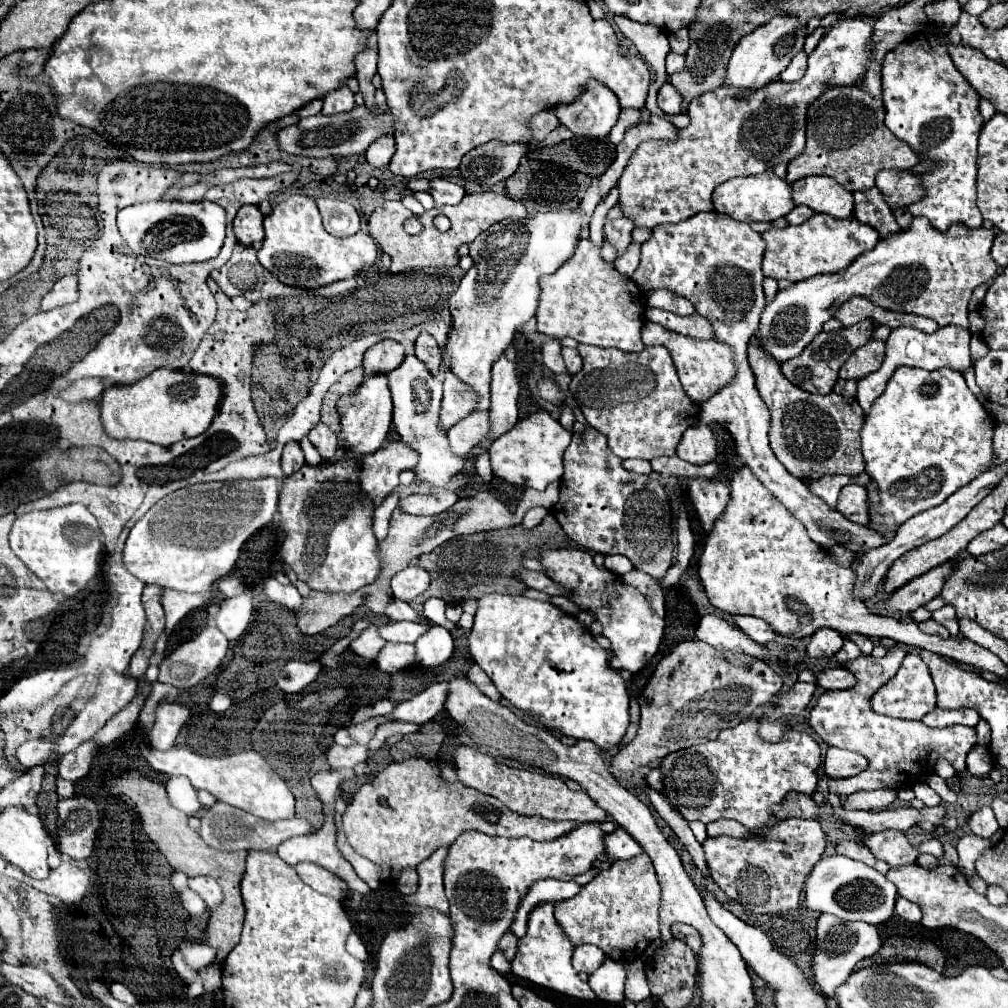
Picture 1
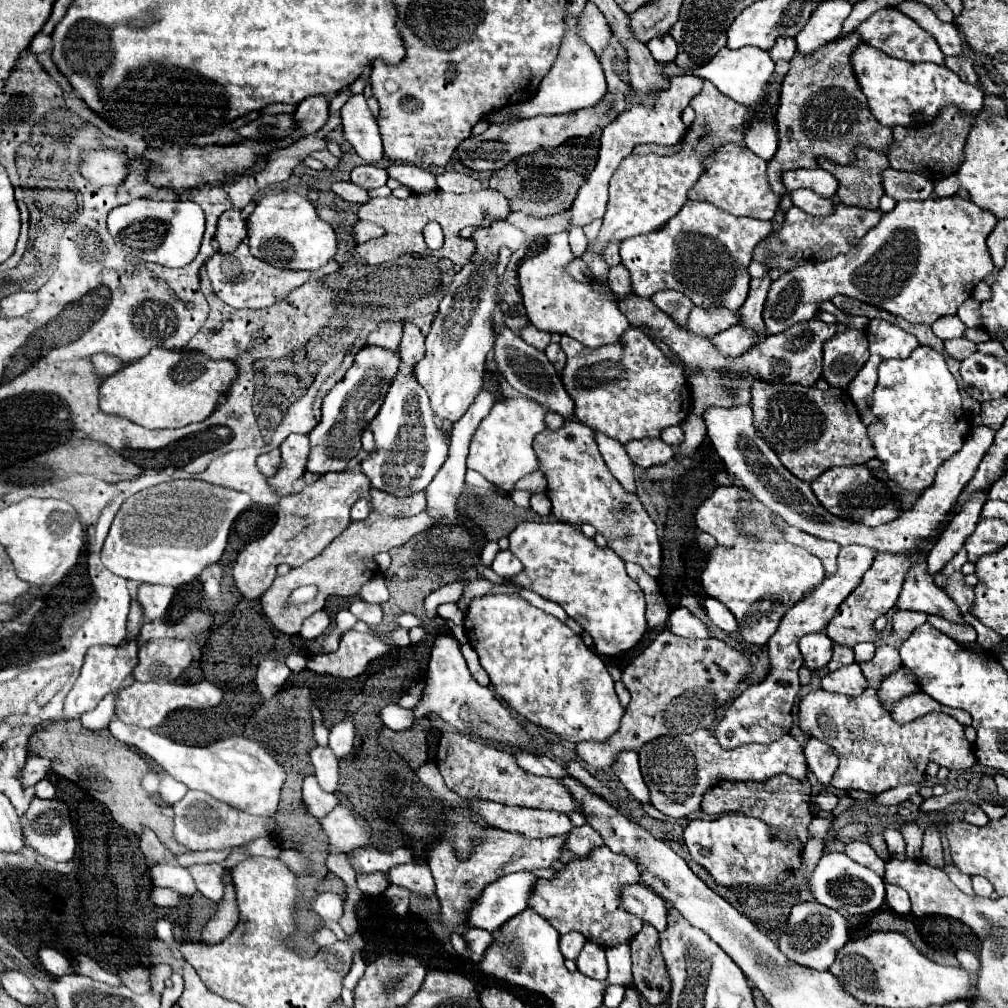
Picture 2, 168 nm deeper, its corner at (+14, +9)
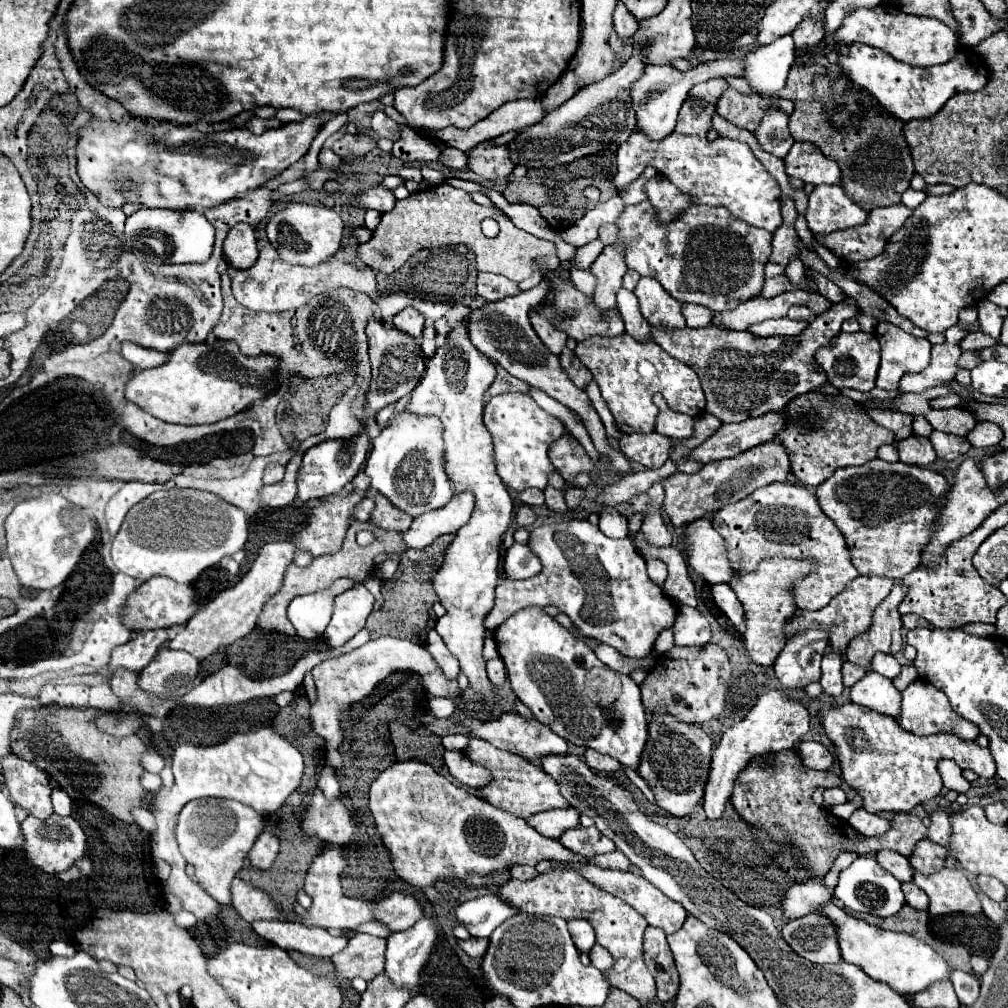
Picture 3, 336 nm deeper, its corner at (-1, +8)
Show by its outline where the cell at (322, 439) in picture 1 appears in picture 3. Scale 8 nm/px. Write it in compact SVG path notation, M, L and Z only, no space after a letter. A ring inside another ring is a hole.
M298 453L286 465L286 475L280 483L264 485L264 489L260 489L260 509L280 509L280 507L286 507L294 501L294 497L296 497L296 475L298 475L300 461L302 461L302 455Z

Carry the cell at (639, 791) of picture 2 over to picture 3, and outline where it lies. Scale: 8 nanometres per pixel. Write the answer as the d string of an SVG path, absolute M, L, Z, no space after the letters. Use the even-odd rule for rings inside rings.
M540 607L524 609L512 615L494 631L494 639L500 657L506 665L514 693L526 707L530 707L532 715L540 723L548 725L554 733L558 733L560 737L578 747L592 747L600 753L618 759L622 765L630 769L638 767L648 737L648 725L640 701L640 687L628 675L622 675L606 667L584 641L580 641L576 635L572 635L568 629L564 629L546 613L542 613Z

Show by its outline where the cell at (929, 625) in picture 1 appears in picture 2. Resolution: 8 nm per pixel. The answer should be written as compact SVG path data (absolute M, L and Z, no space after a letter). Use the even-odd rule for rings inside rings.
M897 610L895 616L893 616L893 630L904 641L917 626L921 626L923 622L927 622L927 618L929 616L925 612L903 612L903 610Z

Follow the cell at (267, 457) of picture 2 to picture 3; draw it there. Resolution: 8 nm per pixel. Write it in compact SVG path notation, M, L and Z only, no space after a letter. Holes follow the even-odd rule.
M270 463L264 471L264 485L272 485L272 483L278 483L282 481L284 477L284 465L280 463Z

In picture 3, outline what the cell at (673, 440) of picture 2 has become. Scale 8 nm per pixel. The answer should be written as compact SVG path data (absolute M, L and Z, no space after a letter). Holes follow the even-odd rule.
M660 405L660 417L656 419L654 431L674 439L688 439L694 433L694 419L684 413L676 413L666 405Z

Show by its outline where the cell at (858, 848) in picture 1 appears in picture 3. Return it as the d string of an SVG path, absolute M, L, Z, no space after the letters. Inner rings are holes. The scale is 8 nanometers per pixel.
M884 849L884 851L880 851L880 853L876 855L876 859L878 859L878 863L880 863L886 871L890 871L898 881L912 881L912 871L914 871L914 869L910 867L910 861L908 861L906 857L902 857L900 853Z

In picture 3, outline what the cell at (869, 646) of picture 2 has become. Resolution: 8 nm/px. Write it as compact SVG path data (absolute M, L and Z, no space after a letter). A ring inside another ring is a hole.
M878 653L878 655L872 659L872 669L878 671L880 675L888 677L888 679L896 679L896 677L900 675L900 663L896 661L896 657L884 655L884 653Z

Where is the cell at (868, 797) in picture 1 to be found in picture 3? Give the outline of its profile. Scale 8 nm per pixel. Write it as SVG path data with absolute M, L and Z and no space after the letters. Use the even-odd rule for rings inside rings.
M824 789L824 805L834 807L838 803L846 803L846 795L842 789Z

